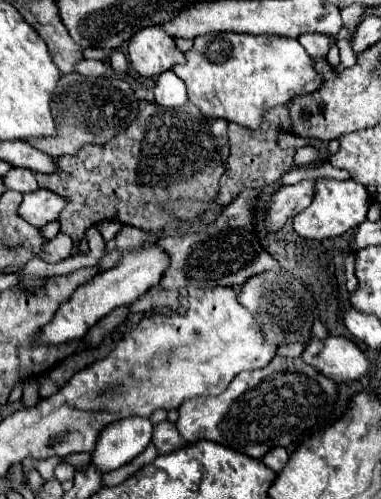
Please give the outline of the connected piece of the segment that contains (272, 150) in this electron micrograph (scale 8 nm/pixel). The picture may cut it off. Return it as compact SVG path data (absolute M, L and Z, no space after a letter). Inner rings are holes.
M287 106L271 108L271 116L263 120L263 128L259 132L251 132L249 128L239 128L239 124L229 124L229 158L225 164L225 174L221 176L221 192L219 204L227 206L243 188L265 188L265 184L275 184L285 172L291 170L291 160L295 156L295 148L283 150L277 146L279 134L291 134L291 116Z

